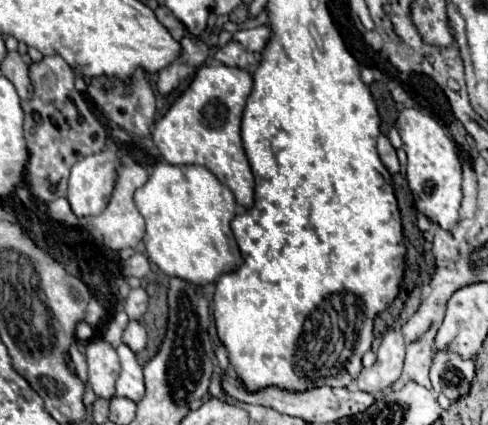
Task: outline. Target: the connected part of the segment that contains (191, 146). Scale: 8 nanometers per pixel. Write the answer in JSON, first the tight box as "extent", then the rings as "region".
{"extent":[152,67,254,209],"region":[[[200,67],[190,87],[154,125],[152,131],[152,139],[166,163],[206,167],[246,209],[250,209],[254,203],[254,177],[242,147],[240,121],[252,85],[252,77],[238,67]]]}

